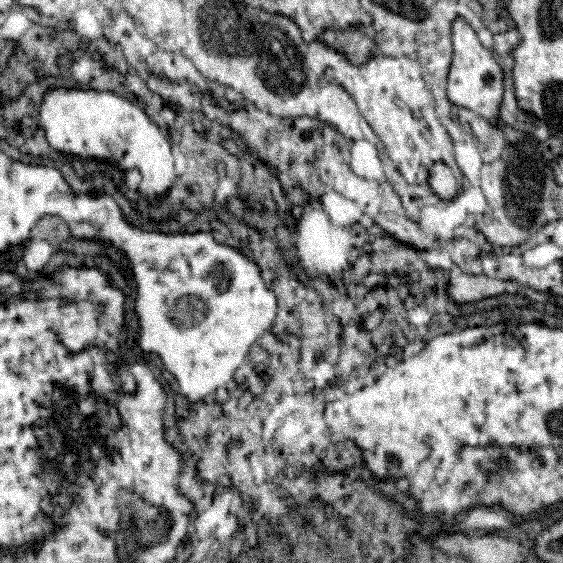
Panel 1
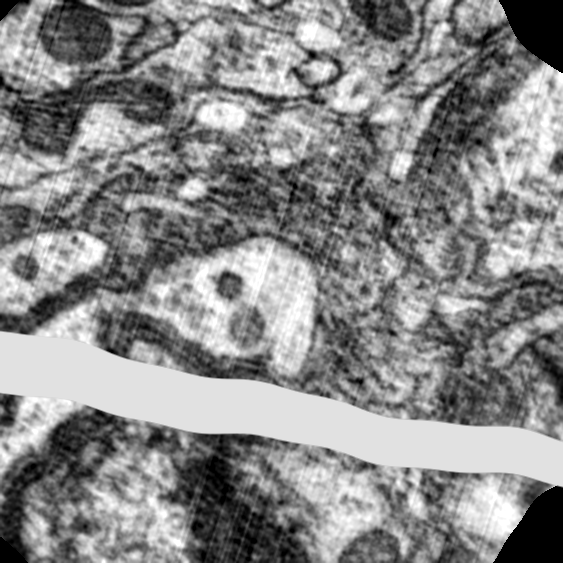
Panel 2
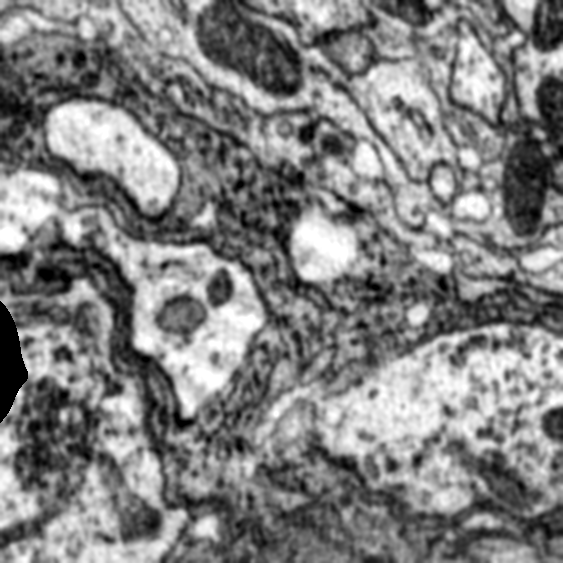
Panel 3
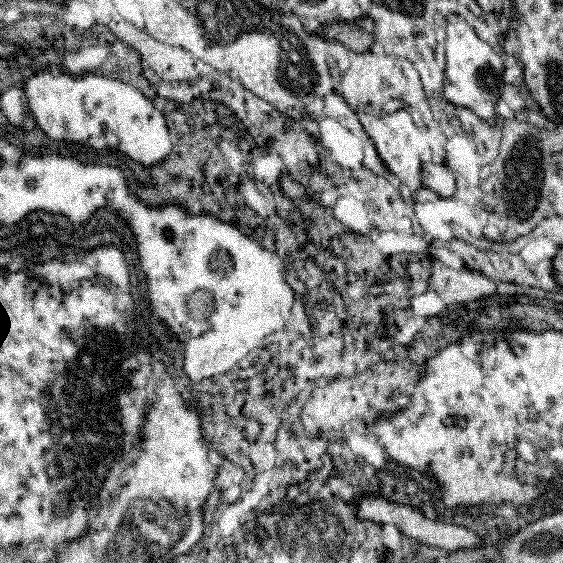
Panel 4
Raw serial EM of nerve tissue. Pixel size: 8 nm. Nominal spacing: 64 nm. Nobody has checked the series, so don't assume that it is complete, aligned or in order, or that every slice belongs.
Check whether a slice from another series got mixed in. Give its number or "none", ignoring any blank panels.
none

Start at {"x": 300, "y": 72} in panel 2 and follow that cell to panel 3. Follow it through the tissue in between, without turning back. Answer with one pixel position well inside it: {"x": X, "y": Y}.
{"x": 442, "y": 182}

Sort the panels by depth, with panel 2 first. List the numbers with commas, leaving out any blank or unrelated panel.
2, 4, 1, 3

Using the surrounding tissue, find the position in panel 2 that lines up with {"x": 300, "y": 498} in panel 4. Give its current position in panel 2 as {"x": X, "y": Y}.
{"x": 456, "y": 391}

